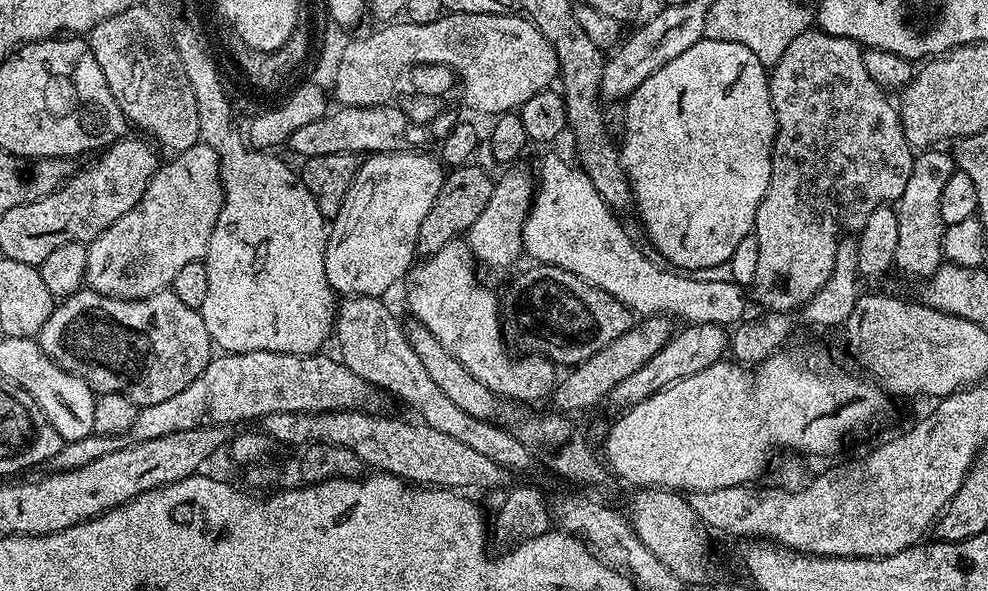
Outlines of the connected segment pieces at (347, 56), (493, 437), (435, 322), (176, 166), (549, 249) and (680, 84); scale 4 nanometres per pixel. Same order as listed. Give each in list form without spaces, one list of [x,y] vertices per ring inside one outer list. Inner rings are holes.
[[[448,12],[440,16],[434,22],[426,22],[425,24],[413,24],[411,22],[388,22],[383,25],[381,32],[376,30],[369,31],[370,39],[364,40],[364,44],[355,44],[354,47],[348,48],[346,53],[342,53],[335,61],[336,64],[336,96],[334,92],[334,100],[337,105],[346,108],[373,108],[375,104],[389,103],[393,98],[392,91],[396,88],[396,83],[400,80],[400,75],[407,73],[409,70],[416,68],[417,65],[424,64],[443,64],[451,68],[458,77],[458,84],[464,87],[464,100],[476,112],[492,112],[491,114],[499,114],[502,112],[511,112],[519,110],[523,104],[530,102],[530,98],[534,98],[534,94],[545,91],[549,87],[551,80],[555,81],[560,74],[558,66],[558,58],[554,54],[554,46],[550,46],[550,42],[538,30],[538,26],[534,26],[531,20],[523,14],[509,14],[499,16],[498,14],[466,14],[465,12]]]
[[[349,296],[339,305],[334,317],[334,336],[340,342],[339,359],[358,378],[373,384],[378,390],[384,388],[393,392],[400,400],[405,400],[419,419],[434,430],[442,430],[442,434],[450,434],[450,438],[458,438],[466,446],[478,450],[478,454],[486,454],[490,462],[503,468],[513,470],[515,473],[524,472],[532,464],[534,453],[513,432],[491,424],[488,420],[479,420],[466,410],[458,410],[438,386],[434,386],[434,378],[426,374],[418,354],[414,354],[414,346],[410,346],[405,329],[400,328],[396,316],[384,305],[383,299],[375,296]]]
[[[459,239],[452,240],[433,256],[425,256],[413,263],[407,277],[408,308],[415,319],[446,346],[458,362],[478,382],[482,382],[490,390],[509,400],[532,402],[543,396],[551,397],[558,383],[557,365],[547,356],[524,356],[521,360],[511,360],[504,349],[506,337],[502,331],[502,304],[488,288],[483,288],[476,281],[476,272],[472,269],[474,256],[467,243]]]
[[[206,143],[195,144],[190,146],[190,150],[182,150],[175,153],[171,157],[172,161],[161,163],[160,169],[154,174],[154,178],[150,182],[150,186],[146,190],[146,194],[142,194],[142,198],[138,202],[138,206],[134,206],[134,210],[130,210],[126,214],[122,214],[122,218],[118,218],[118,222],[114,222],[114,226],[110,226],[98,239],[93,240],[88,245],[88,257],[86,258],[86,274],[84,279],[87,287],[91,291],[102,294],[103,296],[117,296],[119,300],[141,300],[147,296],[153,296],[156,292],[163,292],[174,282],[174,278],[178,274],[178,270],[182,270],[182,266],[190,266],[190,262],[195,260],[203,261],[208,243],[210,242],[210,234],[214,234],[214,222],[218,222],[218,214],[222,210],[222,202],[224,201],[224,187],[220,181],[220,159],[216,151]]]
[[[548,156],[540,164],[540,180],[538,176],[538,183],[534,188],[534,199],[532,201],[532,209],[528,211],[528,217],[524,223],[524,252],[527,255],[532,255],[531,258],[537,264],[553,264],[559,268],[565,268],[567,272],[573,272],[578,274],[586,282],[590,282],[595,288],[601,288],[606,290],[606,294],[610,294],[614,298],[618,298],[618,302],[622,302],[629,309],[640,316],[645,315],[657,315],[657,314],[667,314],[675,317],[682,317],[683,321],[687,323],[694,324],[722,324],[725,326],[732,326],[739,323],[744,317],[744,308],[746,306],[746,300],[744,298],[744,290],[738,284],[739,281],[720,281],[720,282],[707,282],[705,280],[694,280],[690,275],[677,272],[667,267],[660,268],[654,261],[650,260],[635,244],[635,242],[630,238],[626,229],[619,224],[617,217],[614,215],[611,208],[605,204],[602,197],[594,190],[594,182],[590,182],[590,178],[586,175],[583,170],[581,170],[575,163],[567,164],[564,160],[559,160],[556,156]]]
[[[707,38],[698,41],[690,50],[678,54],[671,62],[666,62],[642,86],[638,86],[628,95],[624,108],[624,144],[619,145],[620,164],[623,165],[632,187],[632,199],[635,211],[640,211],[640,220],[652,239],[652,244],[669,260],[667,263],[673,269],[690,273],[694,270],[706,270],[707,267],[718,266],[733,259],[732,255],[740,248],[744,239],[753,235],[756,227],[756,211],[770,186],[772,173],[772,147],[776,141],[776,119],[770,102],[768,89],[769,69],[762,62],[758,62],[758,54],[754,50],[746,50],[738,42],[722,42]]]

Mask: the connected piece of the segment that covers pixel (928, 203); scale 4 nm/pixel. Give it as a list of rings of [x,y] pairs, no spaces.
[[[924,150],[912,161],[910,182],[902,190],[898,201],[898,250],[896,251],[897,269],[901,268],[908,276],[927,278],[936,273],[944,260],[944,230],[942,214],[938,210],[938,198],[942,198],[942,189],[954,171],[951,155],[940,150]]]

